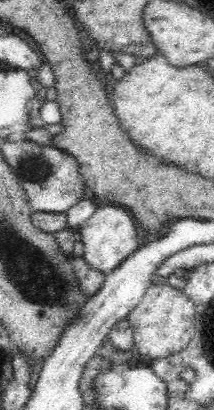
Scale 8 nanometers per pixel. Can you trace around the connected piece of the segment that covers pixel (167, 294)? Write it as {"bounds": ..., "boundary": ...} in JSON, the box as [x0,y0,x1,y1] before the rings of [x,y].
{"bounds":[126,284,194,360],"boundary":[[[168,284],[155,285],[147,289],[145,297],[129,312],[126,317],[133,330],[134,347],[141,355],[152,360],[169,357],[179,353],[189,345],[194,336],[194,303],[180,289]]]}

